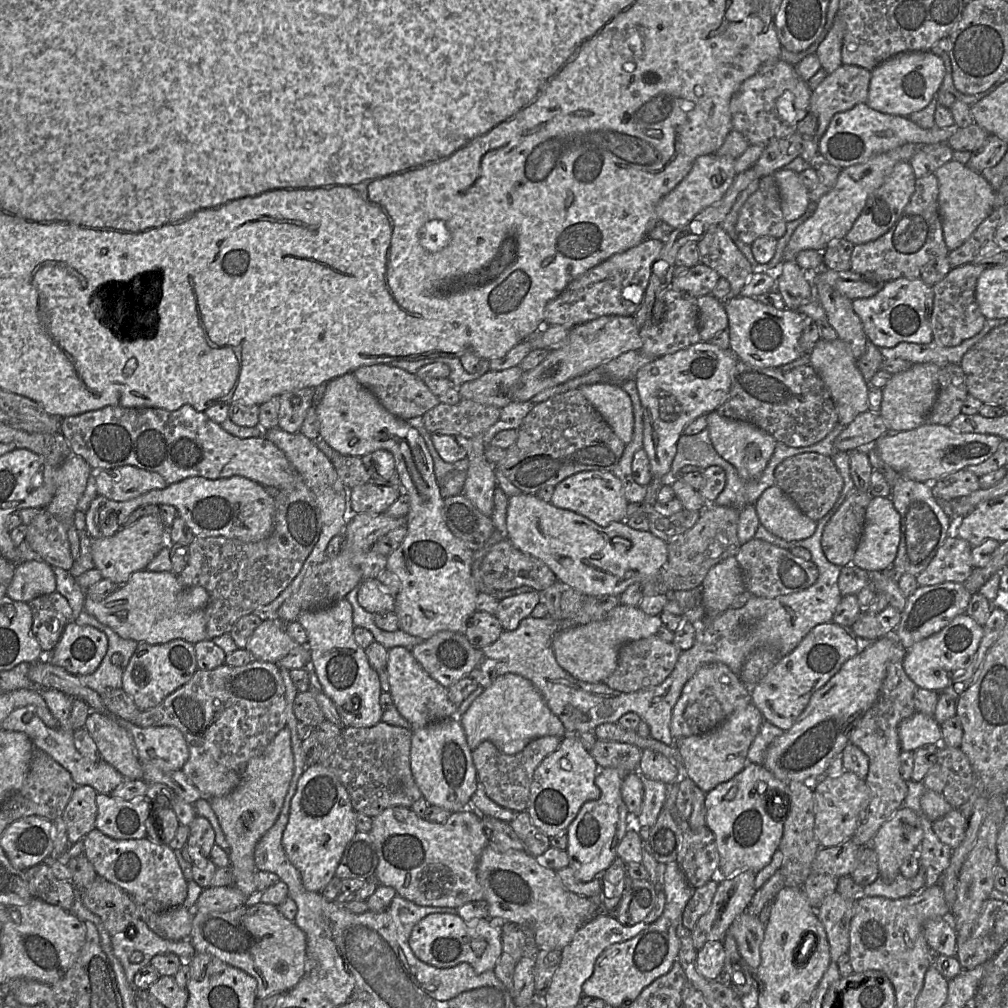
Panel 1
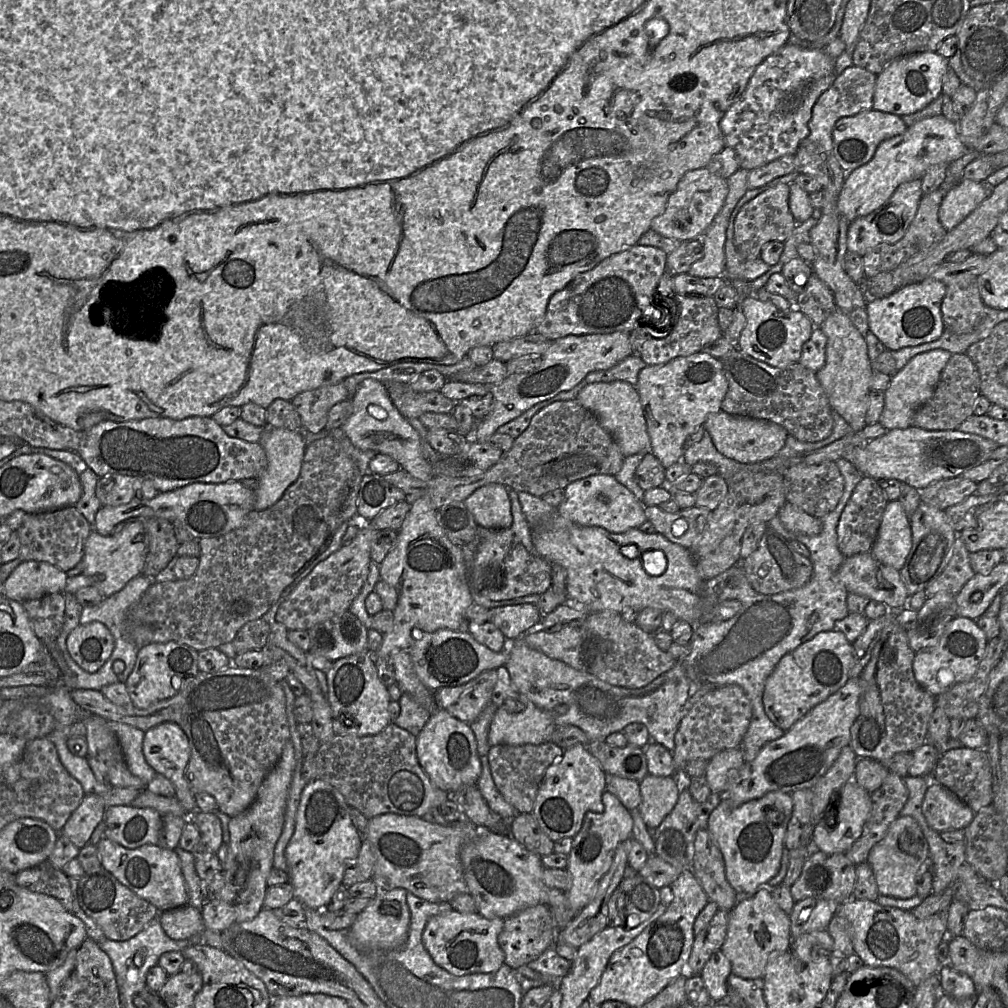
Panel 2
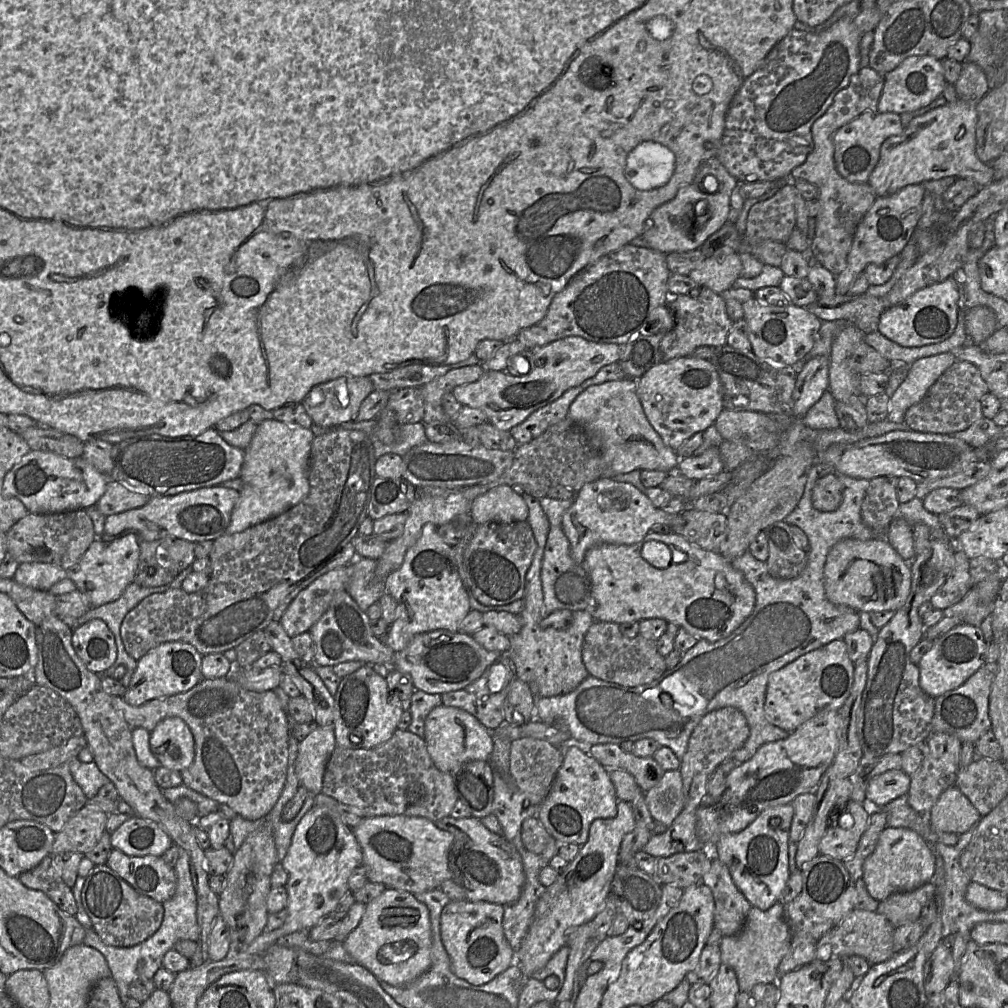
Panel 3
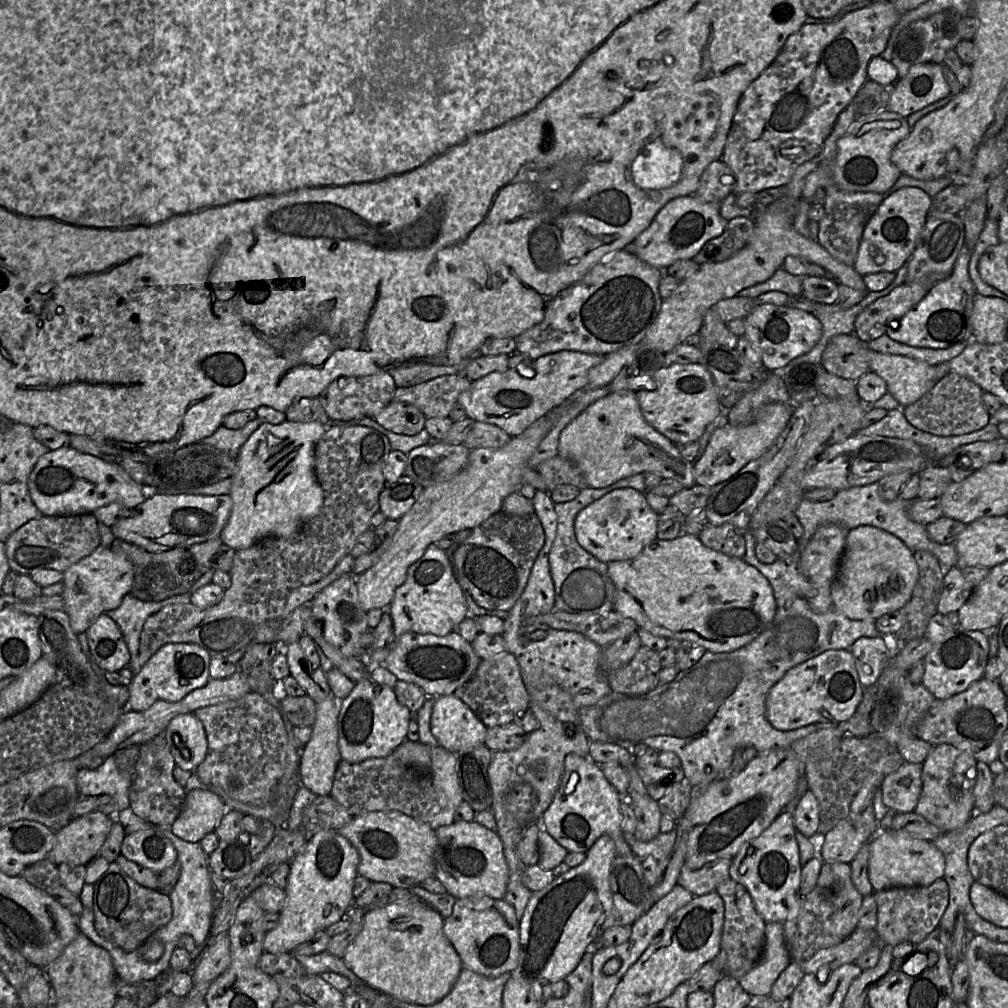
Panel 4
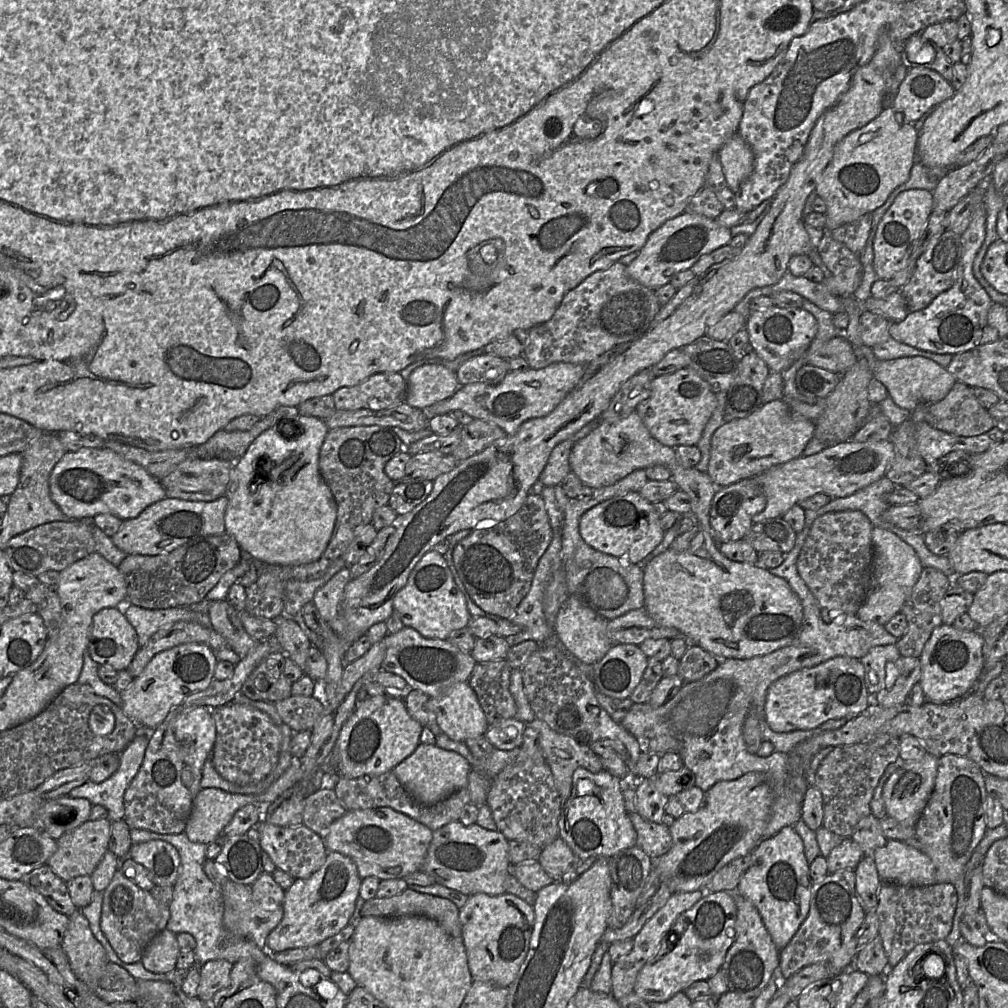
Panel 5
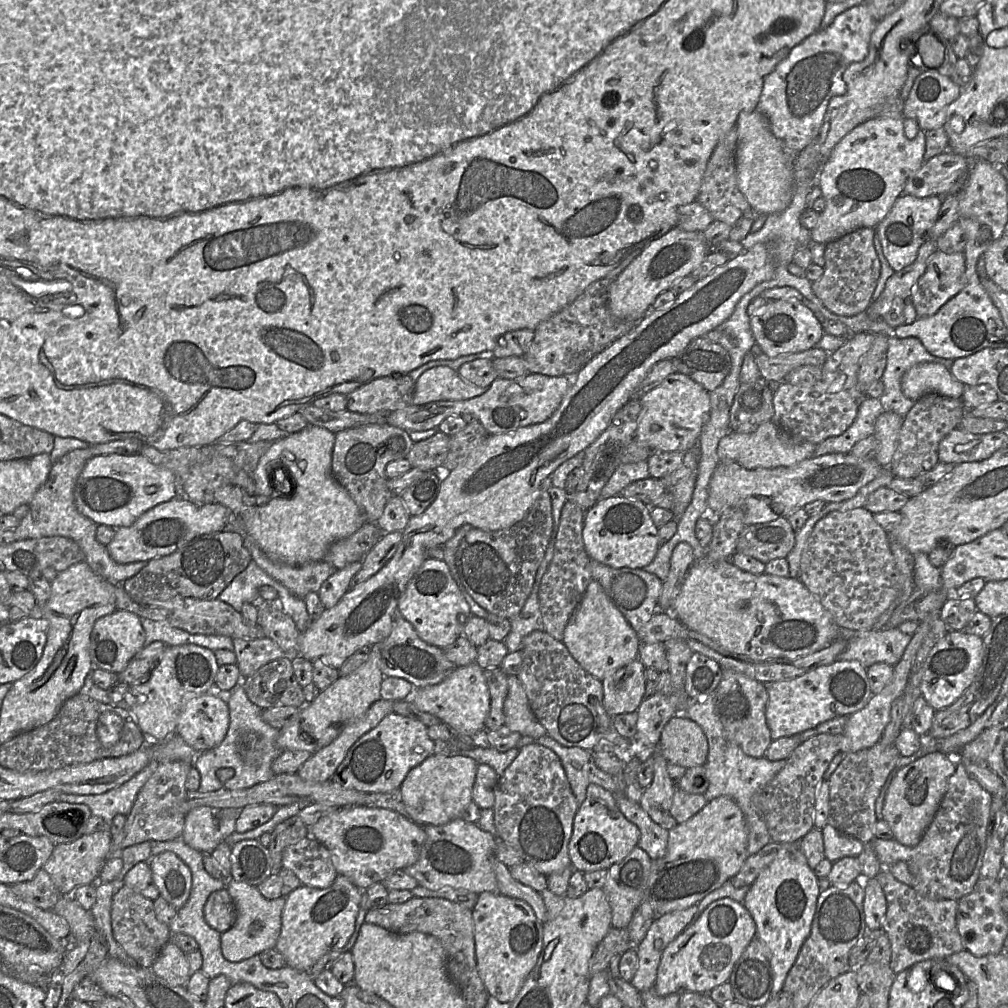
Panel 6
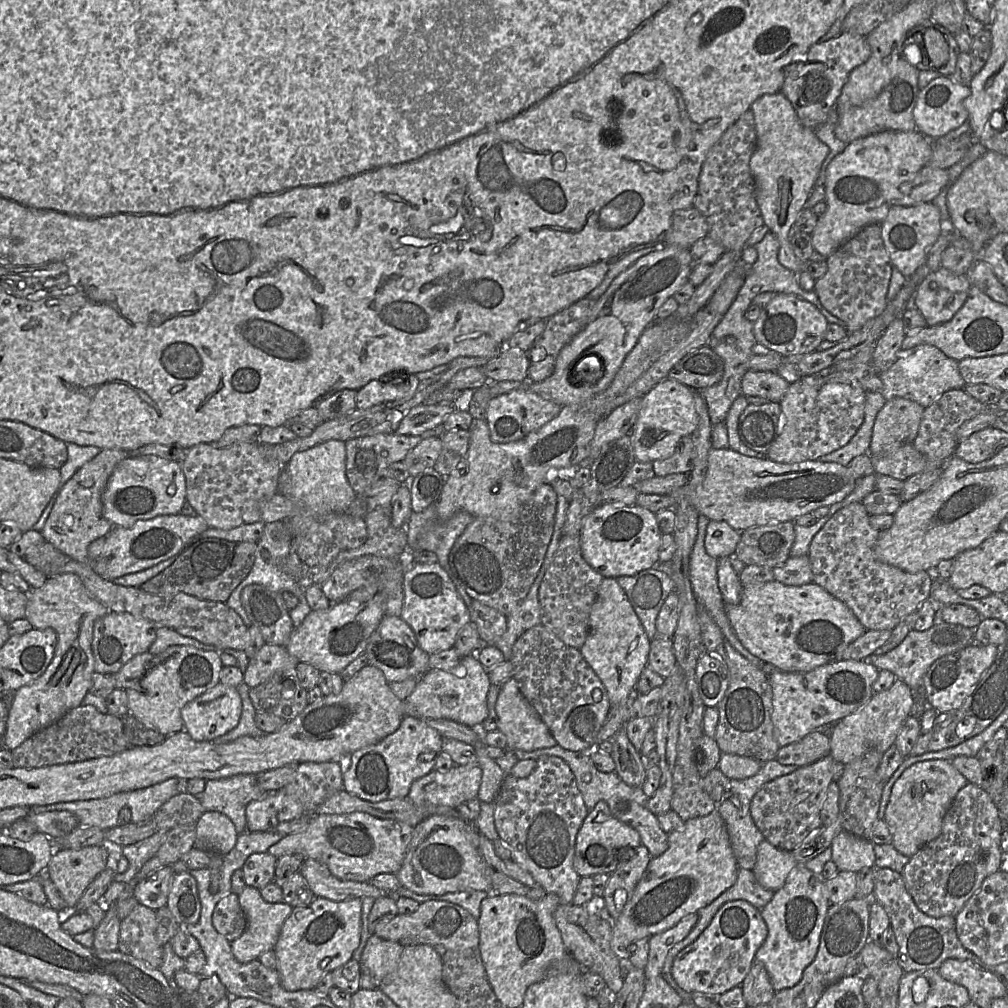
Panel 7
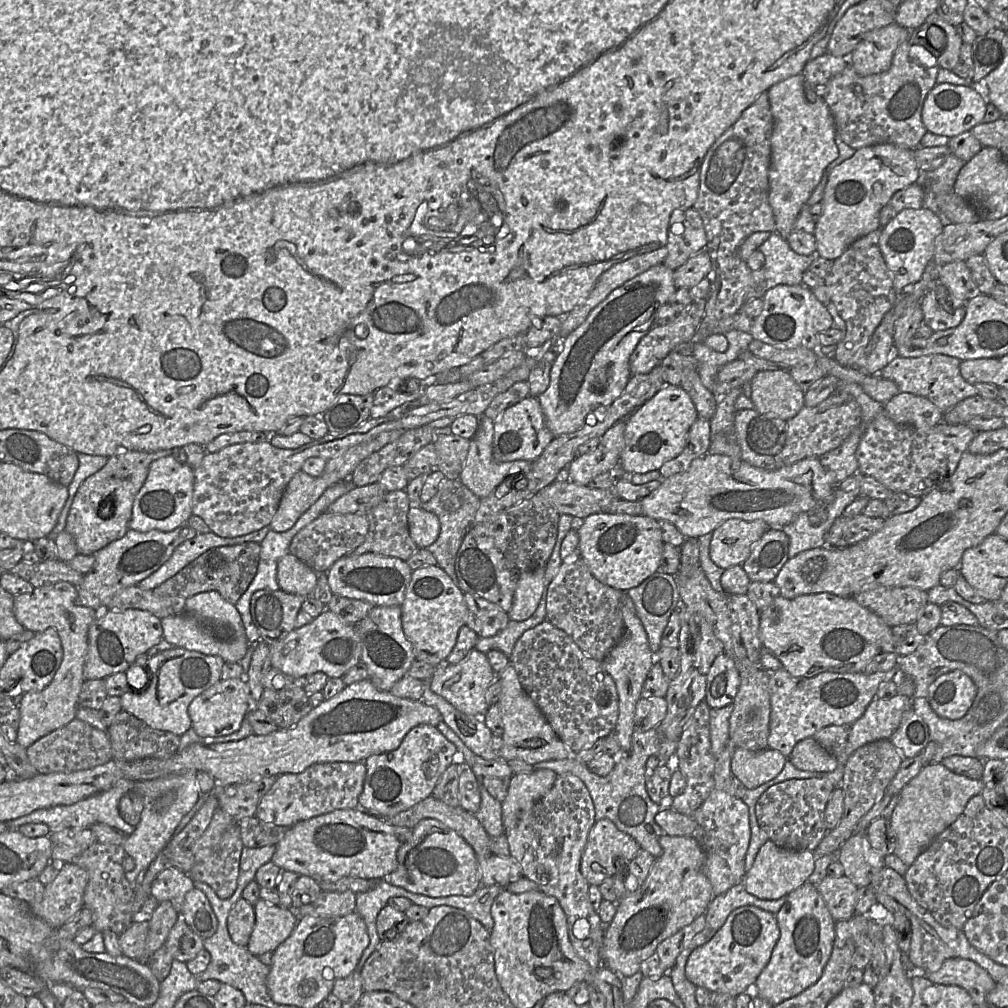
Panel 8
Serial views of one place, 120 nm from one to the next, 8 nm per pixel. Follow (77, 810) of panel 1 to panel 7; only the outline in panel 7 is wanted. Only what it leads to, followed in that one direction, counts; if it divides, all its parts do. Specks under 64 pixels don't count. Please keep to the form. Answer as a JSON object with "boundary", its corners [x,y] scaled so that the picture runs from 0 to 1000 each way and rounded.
{"boundary":[[[106,838],[81,842],[55,840],[46,861],[50,872],[63,890],[66,903],[72,903],[84,883],[104,861]]]}

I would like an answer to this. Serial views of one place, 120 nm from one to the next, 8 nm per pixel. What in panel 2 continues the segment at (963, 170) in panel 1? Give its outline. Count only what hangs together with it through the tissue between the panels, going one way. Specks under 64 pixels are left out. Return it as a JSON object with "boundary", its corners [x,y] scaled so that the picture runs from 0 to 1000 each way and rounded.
{"boundary":[[[954,178],[936,195],[932,206],[932,218],[942,229],[961,214],[983,192],[976,181]]]}

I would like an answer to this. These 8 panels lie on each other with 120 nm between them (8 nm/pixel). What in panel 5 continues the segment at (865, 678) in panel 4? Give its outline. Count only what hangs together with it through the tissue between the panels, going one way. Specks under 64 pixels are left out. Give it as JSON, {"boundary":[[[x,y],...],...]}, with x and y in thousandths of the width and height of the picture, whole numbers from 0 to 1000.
{"boundary":[[[888,640],[869,641],[852,656],[858,665],[858,679],[861,688],[871,688],[878,679],[879,659],[889,657],[893,648]]]}

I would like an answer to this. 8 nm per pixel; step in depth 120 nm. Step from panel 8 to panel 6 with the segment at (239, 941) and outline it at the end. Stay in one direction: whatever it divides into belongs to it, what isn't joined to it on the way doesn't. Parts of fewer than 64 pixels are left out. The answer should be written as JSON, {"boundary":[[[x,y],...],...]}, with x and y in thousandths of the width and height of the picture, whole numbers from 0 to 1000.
{"boundary":[[[224,882],[209,886],[201,905],[204,916],[218,926],[227,923],[235,911],[232,895]]]}

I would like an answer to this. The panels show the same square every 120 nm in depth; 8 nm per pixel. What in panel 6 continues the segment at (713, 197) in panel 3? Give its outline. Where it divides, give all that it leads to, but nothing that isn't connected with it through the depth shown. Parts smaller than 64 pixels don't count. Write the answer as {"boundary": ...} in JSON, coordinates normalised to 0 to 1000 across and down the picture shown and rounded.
{"boundary":[[[672,224],[668,225],[636,246],[632,255],[606,280],[603,289],[603,306],[611,315],[632,320],[647,307],[653,293],[664,288],[671,278],[685,273],[705,249],[733,253],[739,248],[734,240],[725,238],[704,244],[696,230],[683,230]]]}

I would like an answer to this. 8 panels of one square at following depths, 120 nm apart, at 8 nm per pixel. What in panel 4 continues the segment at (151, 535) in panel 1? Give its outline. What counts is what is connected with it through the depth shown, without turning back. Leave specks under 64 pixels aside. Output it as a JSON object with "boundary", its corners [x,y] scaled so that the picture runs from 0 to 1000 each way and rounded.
{"boundary":[[[102,541],[69,562],[63,569],[63,585],[61,591],[69,621],[75,630],[84,628],[98,610],[117,603],[122,593],[129,588],[133,577],[133,564],[129,556],[122,549]]]}

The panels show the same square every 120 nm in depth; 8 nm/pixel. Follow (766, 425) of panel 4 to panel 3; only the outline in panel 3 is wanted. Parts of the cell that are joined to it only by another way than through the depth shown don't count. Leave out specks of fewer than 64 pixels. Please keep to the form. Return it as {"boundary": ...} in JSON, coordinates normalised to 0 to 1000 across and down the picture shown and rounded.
{"boundary":[[[713,442],[702,444],[695,452],[676,454],[671,468],[689,477],[710,471],[718,465]]]}

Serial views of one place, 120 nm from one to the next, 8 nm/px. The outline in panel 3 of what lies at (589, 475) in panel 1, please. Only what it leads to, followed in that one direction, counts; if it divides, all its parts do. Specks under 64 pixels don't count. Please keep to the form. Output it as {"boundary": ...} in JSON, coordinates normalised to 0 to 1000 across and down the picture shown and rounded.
{"boundary":[[[596,473],[579,480],[570,489],[567,501],[558,514],[558,524],[565,539],[566,553],[573,560],[577,560],[581,548],[591,541],[627,541],[637,537],[651,519],[675,523],[680,517],[675,509],[663,510],[651,504],[627,480],[606,473]]]}

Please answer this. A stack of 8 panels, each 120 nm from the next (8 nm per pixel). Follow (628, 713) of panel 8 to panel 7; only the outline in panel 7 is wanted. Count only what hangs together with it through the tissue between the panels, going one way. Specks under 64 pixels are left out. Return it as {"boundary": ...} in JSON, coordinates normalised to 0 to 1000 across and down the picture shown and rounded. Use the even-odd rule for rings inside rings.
{"boundary":[[[599,572],[585,606],[581,636],[574,646],[596,674],[607,698],[621,695],[631,685],[636,668],[643,658],[645,636],[611,574]],[[614,723],[604,734],[608,738],[606,751],[610,756],[611,767],[621,778],[637,781],[640,774],[640,762],[636,748],[625,736],[621,724]]]}

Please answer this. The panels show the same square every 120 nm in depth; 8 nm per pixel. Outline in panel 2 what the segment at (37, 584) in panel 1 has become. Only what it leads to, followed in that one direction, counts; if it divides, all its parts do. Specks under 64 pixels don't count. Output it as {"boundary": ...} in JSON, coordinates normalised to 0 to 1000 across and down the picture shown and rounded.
{"boundary":[[[43,557],[21,558],[3,578],[1,586],[12,595],[23,597],[46,589],[63,588],[67,571]]]}

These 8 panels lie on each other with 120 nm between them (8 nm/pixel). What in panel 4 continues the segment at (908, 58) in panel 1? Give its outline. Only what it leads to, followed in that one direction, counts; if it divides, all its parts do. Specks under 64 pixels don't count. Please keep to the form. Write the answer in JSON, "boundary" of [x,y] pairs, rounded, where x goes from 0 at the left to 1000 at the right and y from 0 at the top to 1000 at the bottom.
{"boundary":[[[913,63],[886,83],[880,109],[897,117],[942,94],[935,63]]]}

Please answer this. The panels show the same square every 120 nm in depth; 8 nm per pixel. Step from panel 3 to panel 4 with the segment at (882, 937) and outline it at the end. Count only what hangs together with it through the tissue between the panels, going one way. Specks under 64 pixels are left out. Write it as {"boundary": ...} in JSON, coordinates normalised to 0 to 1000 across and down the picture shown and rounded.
{"boundary":[[[849,920],[844,928],[831,938],[813,941],[803,952],[795,955],[797,966],[807,966],[812,974],[818,975],[827,962],[835,957],[847,955],[854,946],[870,936],[872,932],[869,922],[861,924]]]}

